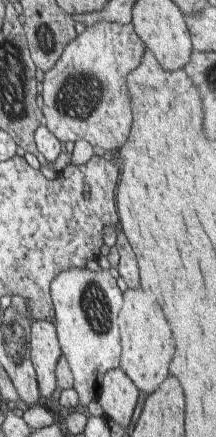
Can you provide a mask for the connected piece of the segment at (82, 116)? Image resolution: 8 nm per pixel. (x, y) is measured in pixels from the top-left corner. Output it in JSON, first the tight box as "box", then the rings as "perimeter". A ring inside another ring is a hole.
{"box":[41,21,146,153],"perimeter":[[[103,21],[93,26],[86,26],[75,40],[67,44],[55,66],[44,74],[41,84],[41,96],[43,96],[41,112],[49,132],[62,143],[66,140],[73,142],[86,140],[92,146],[99,146],[107,152],[116,153],[129,138],[133,126],[127,78],[129,73],[141,64],[146,49],[143,40],[137,36],[133,24],[121,26],[121,24]]]}

